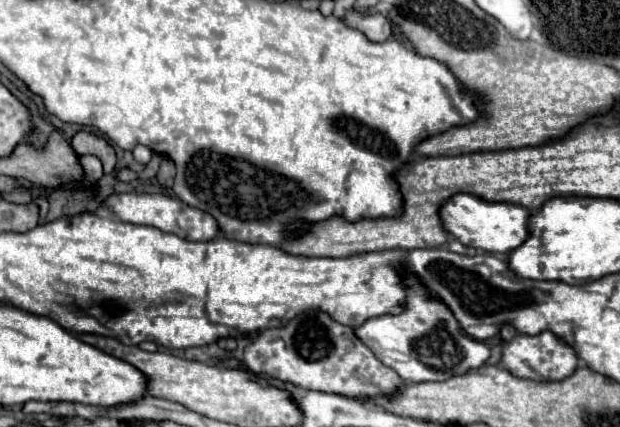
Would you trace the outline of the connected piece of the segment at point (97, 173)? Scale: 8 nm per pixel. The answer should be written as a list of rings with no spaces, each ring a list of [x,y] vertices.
[[[82,155],[80,163],[82,163],[84,171],[86,171],[86,183],[98,181],[104,175],[102,173],[102,163],[100,163],[100,159],[96,155]]]

